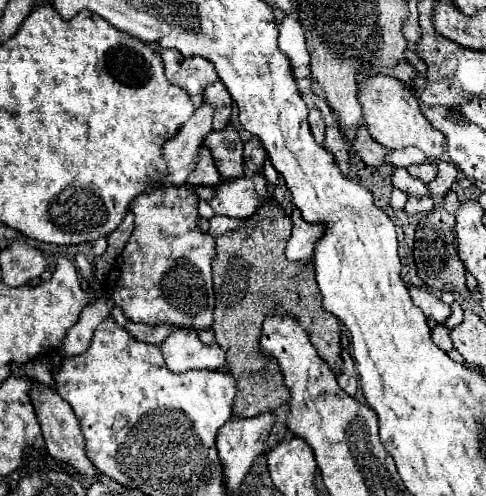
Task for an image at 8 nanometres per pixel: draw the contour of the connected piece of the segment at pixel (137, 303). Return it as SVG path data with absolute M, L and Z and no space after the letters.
M166 186L160 190L152 190L148 194L140 194L132 200L130 210L134 212L134 232L128 238L122 254L116 258L112 270L106 276L104 288L112 302L122 308L124 316L132 322L158 326L158 324L172 324L182 326L194 332L208 330L212 326L212 312L214 312L214 288L212 288L212 258L214 238L204 234L198 228L198 196L194 186Z

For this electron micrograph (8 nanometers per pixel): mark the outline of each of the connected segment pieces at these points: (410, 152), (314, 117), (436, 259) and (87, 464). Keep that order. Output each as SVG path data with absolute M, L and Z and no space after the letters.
M402 148L402 150L390 150L386 154L386 162L390 166L408 166L408 164L418 164L418 162L424 162L426 156L422 150L418 148Z
M316 108L310 110L310 128L312 128L312 134L314 134L316 142L322 144L324 142L324 116Z
M448 192L442 202L438 202L434 206L432 212L426 214L426 218L422 220L422 224L416 230L416 240L414 240L414 262L418 268L418 276L420 280L432 288L432 290L440 290L440 292L456 292L460 296L470 296L468 288L466 288L466 270L462 266L462 260L458 258L456 252L456 232L454 232L454 220L456 220L456 210L458 210L460 202L456 192Z
M42 384L32 390L32 400L34 400L34 406L36 406L36 414L40 418L40 426L42 426L42 434L44 434L44 440L46 440L48 454L56 462L70 464L80 476L84 476L88 480L98 478L98 472L96 472L94 464L86 456L86 446L84 446L82 430L80 430L80 420L76 418L72 408L66 404L66 400L60 398L54 390L50 390L50 388L42 386Z

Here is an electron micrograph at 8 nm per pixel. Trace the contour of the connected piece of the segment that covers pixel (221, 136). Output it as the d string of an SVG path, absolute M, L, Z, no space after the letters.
M232 124L228 128L224 128L222 132L210 132L204 140L204 146L208 146L208 150L212 152L216 168L222 176L222 182L240 178L244 174L244 168L242 168L244 142L240 140L240 136Z

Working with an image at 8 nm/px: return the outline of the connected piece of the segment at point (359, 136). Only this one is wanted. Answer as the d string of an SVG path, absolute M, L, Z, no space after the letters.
M364 124L358 126L356 130L356 138L352 142L352 152L360 156L360 160L368 166L380 166L384 164L384 154L388 152L382 144L374 142L366 130Z

